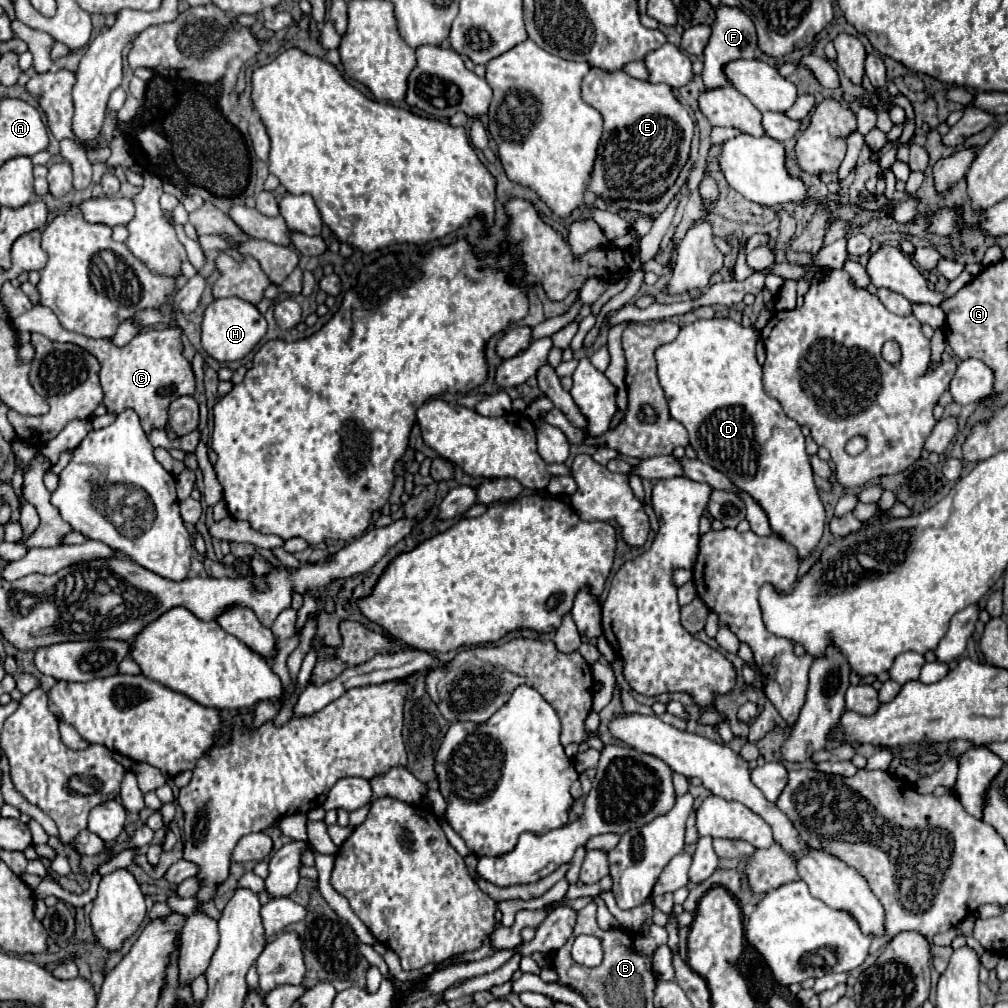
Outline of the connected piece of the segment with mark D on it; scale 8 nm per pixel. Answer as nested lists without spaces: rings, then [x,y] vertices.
[[[712,318],[712,320],[696,320],[692,324],[686,324],[682,326],[678,338],[670,344],[664,344],[656,350],[656,362],[658,362],[658,378],[660,378],[660,386],[666,394],[666,400],[668,400],[668,406],[670,406],[670,416],[674,420],[678,420],[680,424],[684,424],[684,428],[688,430],[690,434],[690,446],[696,450],[696,456],[698,460],[704,460],[704,464],[712,464],[712,468],[724,472],[734,484],[740,484],[740,488],[744,488],[762,508],[764,512],[768,514],[768,520],[772,524],[772,530],[786,542],[790,542],[798,552],[800,552],[800,558],[808,556],[816,544],[820,542],[822,538],[822,532],[824,532],[824,524],[826,524],[826,512],[824,512],[824,506],[820,502],[820,496],[818,496],[818,490],[814,486],[814,472],[810,468],[810,460],[808,460],[808,454],[806,454],[806,448],[804,448],[804,434],[800,432],[800,424],[794,422],[792,418],[788,418],[780,406],[778,400],[772,400],[766,392],[764,392],[764,386],[762,386],[762,366],[758,364],[756,360],[756,342],[758,342],[758,336],[754,332],[754,326],[750,328],[744,328],[742,324],[736,324],[734,320],[730,318]]]

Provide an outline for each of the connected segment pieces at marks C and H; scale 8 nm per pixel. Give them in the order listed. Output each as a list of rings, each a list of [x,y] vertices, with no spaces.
[[[34,306],[14,320],[16,330],[38,332],[54,342],[72,342],[88,350],[100,362],[100,384],[104,390],[104,404],[108,412],[120,414],[126,408],[132,408],[142,422],[142,428],[150,432],[152,428],[166,428],[168,422],[168,404],[178,396],[194,394],[194,372],[190,362],[182,356],[180,328],[170,330],[150,330],[136,334],[130,344],[118,348],[108,339],[86,338],[82,334],[62,328],[54,312],[46,306]]]
[[[218,298],[214,300],[206,312],[202,322],[202,348],[218,362],[242,360],[266,334],[266,320],[258,312],[258,308],[242,298]]]

